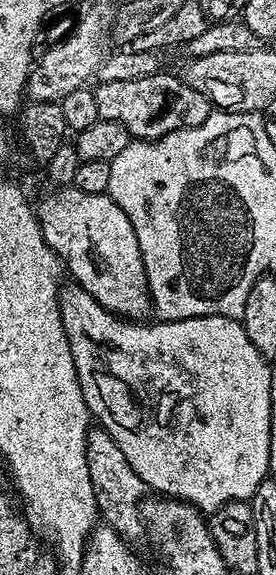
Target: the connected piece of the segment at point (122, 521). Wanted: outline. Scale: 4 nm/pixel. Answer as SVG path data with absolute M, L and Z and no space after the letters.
M99 427L89 428L86 439L86 467L90 467L90 483L94 486L96 512L103 524L111 527L115 533L128 543L134 543L140 536L145 536L144 520L140 518L140 507L146 497L146 487L138 479L138 471L126 463L122 447L114 443L109 433Z

